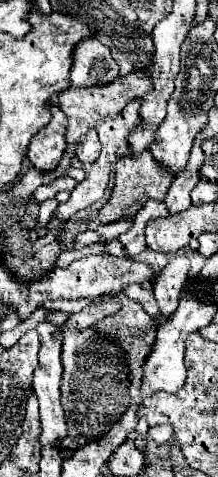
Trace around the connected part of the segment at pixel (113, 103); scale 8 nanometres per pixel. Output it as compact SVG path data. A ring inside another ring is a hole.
M133 72L131 76L125 76L125 78L117 78L113 84L107 84L107 86L91 86L91 88L69 88L65 92L59 94L57 98L57 104L61 108L63 104L63 112L67 116L67 132L65 132L65 142L67 144L75 144L89 128L93 128L97 124L99 118L103 116L117 116L127 102L135 100L135 98L143 98L147 92L151 92L153 84L151 84L151 76L145 74L145 72Z

